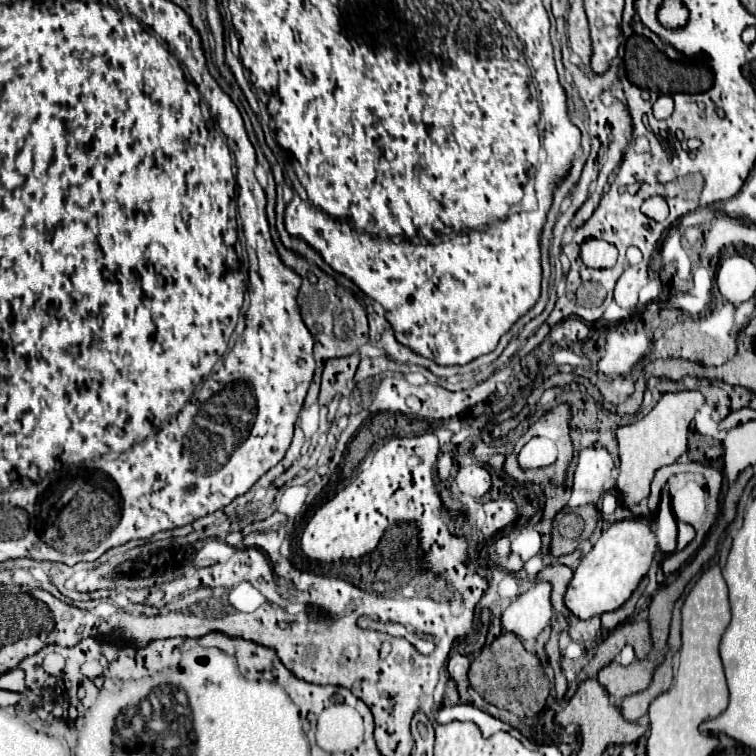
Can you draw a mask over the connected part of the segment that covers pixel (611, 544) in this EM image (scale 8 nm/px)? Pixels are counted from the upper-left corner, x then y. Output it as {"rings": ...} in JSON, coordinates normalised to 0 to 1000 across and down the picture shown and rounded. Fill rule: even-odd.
{"rings":[[[884,646],[876,649],[874,669],[864,688],[858,685],[832,685],[808,693],[798,701],[795,712],[787,717],[779,733],[774,733],[753,770],[747,783],[747,802],[769,820],[795,815],[800,810],[816,807],[824,796],[832,794],[845,767],[856,759],[864,741],[866,725],[888,733],[896,722],[896,688],[888,675]]]}

